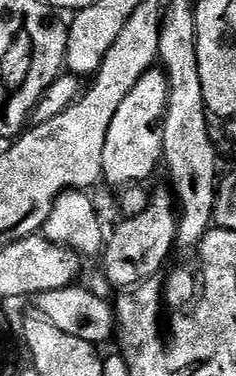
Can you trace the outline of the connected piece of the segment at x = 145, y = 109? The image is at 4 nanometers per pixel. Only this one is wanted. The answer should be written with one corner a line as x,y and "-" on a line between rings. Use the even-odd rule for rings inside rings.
160,68
149,69
135,87
131,87
131,95
119,103
119,111
115,111
115,119
111,119
111,127
107,131
107,143
103,143
103,167
101,175
104,184
128,187
145,180
162,164
163,125
165,124
165,108
169,102
169,78

